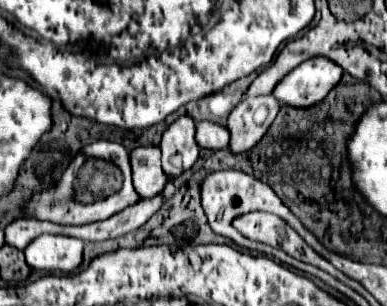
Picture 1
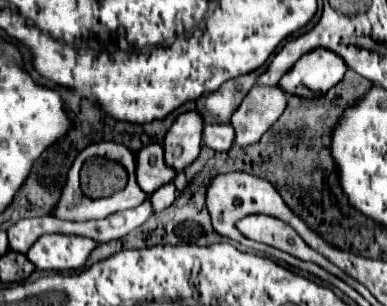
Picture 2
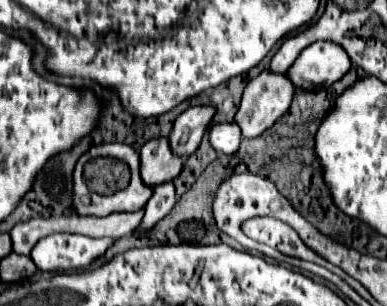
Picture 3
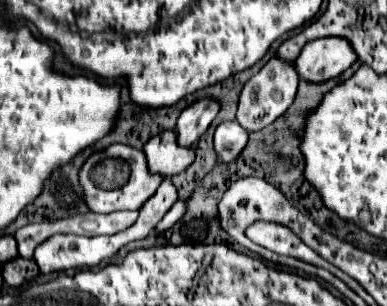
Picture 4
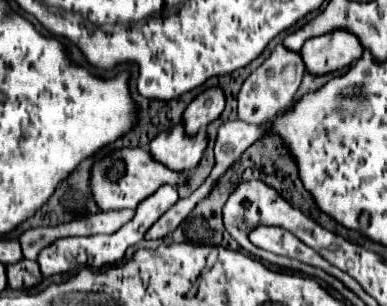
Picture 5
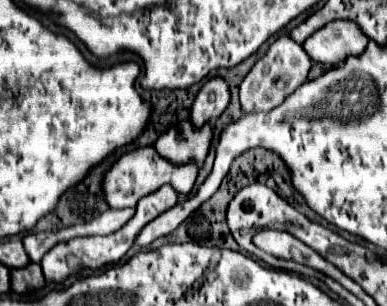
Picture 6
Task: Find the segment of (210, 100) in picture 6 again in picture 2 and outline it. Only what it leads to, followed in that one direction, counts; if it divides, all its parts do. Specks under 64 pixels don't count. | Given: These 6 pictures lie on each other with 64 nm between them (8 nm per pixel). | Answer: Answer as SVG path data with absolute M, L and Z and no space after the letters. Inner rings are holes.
M184 112L176 118L164 138L166 162L176 170L188 166L198 158L202 146L204 118L200 112Z

